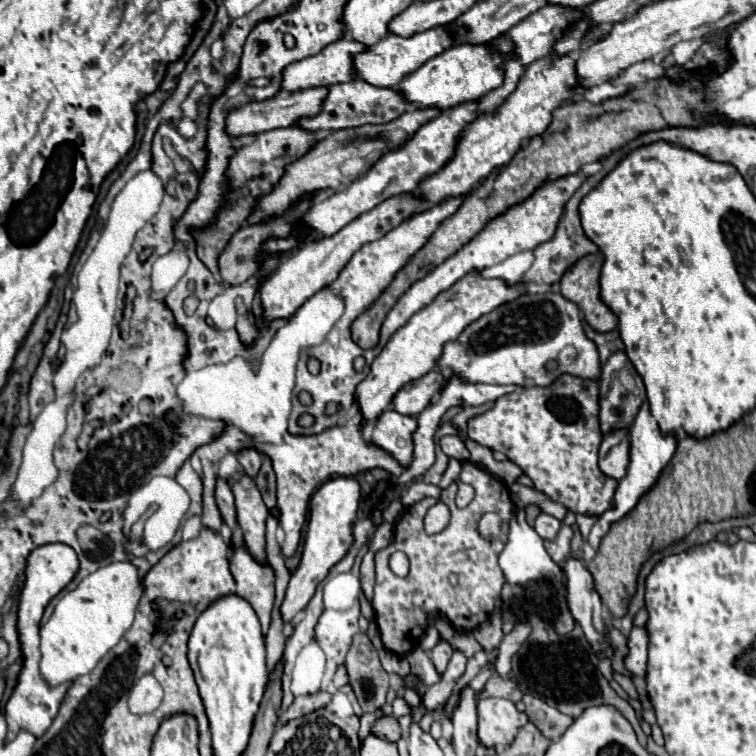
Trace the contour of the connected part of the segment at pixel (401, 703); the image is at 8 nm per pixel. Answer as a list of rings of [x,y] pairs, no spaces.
[[[397,696],[391,704],[391,714],[395,718],[401,718],[401,716],[409,716],[413,712],[413,708],[405,702],[405,698]]]

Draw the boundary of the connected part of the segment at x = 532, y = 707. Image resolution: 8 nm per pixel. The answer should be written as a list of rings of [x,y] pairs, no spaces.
[[[525,694],[523,704],[525,704],[525,714],[529,722],[533,722],[539,728],[539,732],[543,732],[543,736],[547,736],[549,740],[557,740],[573,722],[571,716],[561,714],[557,708],[547,706],[543,700],[535,696]]]

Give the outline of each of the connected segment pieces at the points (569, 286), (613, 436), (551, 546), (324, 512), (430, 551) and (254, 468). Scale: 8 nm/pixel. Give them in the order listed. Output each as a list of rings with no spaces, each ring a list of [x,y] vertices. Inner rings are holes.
[[[587,254],[577,260],[563,274],[563,296],[579,306],[587,324],[597,332],[611,332],[617,328],[617,316],[599,298],[601,254]]]
[[[615,430],[607,434],[599,448],[599,468],[605,476],[621,480],[629,464],[629,440],[627,430]]]
[[[561,528],[561,530],[559,530],[559,536],[555,536],[555,540],[547,540],[547,542],[545,542],[545,548],[547,548],[549,556],[551,556],[557,564],[561,564],[561,562],[565,560],[565,556],[569,554],[571,536],[573,536],[571,528]]]
[[[345,476],[331,478],[313,494],[309,504],[309,524],[301,552],[301,562],[297,570],[291,574],[285,600],[281,604],[283,624],[289,624],[297,616],[297,612],[301,612],[309,604],[309,600],[313,598],[313,588],[317,588],[317,584],[327,576],[329,568],[335,566],[347,554],[349,546],[353,544],[351,526],[357,516],[357,508],[359,508],[359,484],[355,482],[355,478]]]
[[[469,460],[461,462],[459,480],[465,484],[471,484],[475,490],[475,498],[467,508],[455,506],[457,484],[453,482],[449,488],[445,488],[441,492],[439,498],[423,498],[421,502],[409,506],[405,510],[405,514],[401,516],[401,520],[395,522],[395,528],[401,528],[401,532],[403,532],[399,536],[399,540],[395,534],[395,540],[387,548],[383,548],[375,554],[377,580],[375,580],[373,610],[375,610],[377,626],[381,630],[381,640],[383,640],[385,648],[395,654],[405,656],[407,652],[411,652],[417,646],[417,642],[427,626],[427,616],[435,616],[435,610],[441,610],[445,614],[445,618],[455,626],[455,630],[471,632],[473,628],[477,628],[481,622],[485,622],[491,616],[491,612],[495,608],[495,598],[501,594],[501,588],[505,584],[505,576],[497,564],[497,556],[505,542],[501,536],[499,536],[497,544],[493,544],[493,542],[487,544],[487,540],[479,540],[479,536],[475,536],[475,520],[479,520],[479,516],[483,516],[483,512],[499,512],[499,516],[503,516],[503,520],[509,520],[509,514],[513,508],[509,490],[507,490],[507,486],[499,486],[499,480],[495,476],[491,476],[489,472],[485,472],[483,468],[475,466]],[[437,502],[447,504],[447,508],[451,512],[451,520],[445,530],[441,530],[439,534],[433,534],[429,542],[423,542],[429,536],[423,528],[423,518],[425,518],[427,510],[431,506],[435,506]],[[395,550],[401,550],[409,556],[411,568],[405,578],[395,576],[389,568],[389,556]],[[451,574],[457,574],[455,586],[449,584]]]
[[[251,446],[251,448],[241,448],[239,452],[237,452],[237,460],[239,460],[239,464],[243,466],[243,470],[251,476],[251,478],[255,478],[257,476],[257,472],[259,472],[259,468],[261,468],[261,454]]]

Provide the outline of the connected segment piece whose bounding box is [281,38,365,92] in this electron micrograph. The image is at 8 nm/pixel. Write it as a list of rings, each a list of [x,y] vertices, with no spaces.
[[[341,38],[325,46],[315,56],[291,62],[287,68],[283,68],[281,90],[299,92],[307,88],[351,82],[355,78],[351,68],[351,56],[361,50],[365,50],[363,44],[349,38]]]

